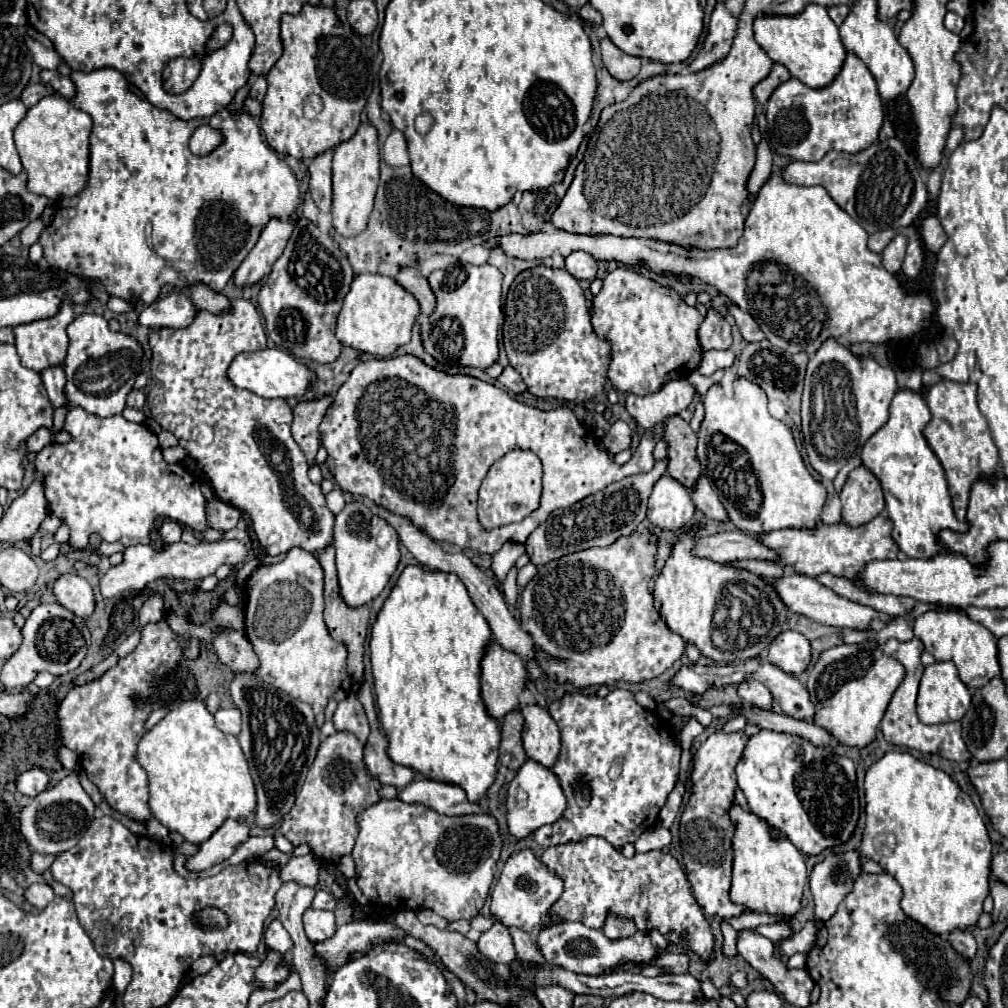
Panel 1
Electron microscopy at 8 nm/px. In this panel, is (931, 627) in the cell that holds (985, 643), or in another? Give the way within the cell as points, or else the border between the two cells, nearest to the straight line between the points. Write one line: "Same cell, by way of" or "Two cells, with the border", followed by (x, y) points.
Same cell, by way of (968, 627), (951, 625), (941, 621)

